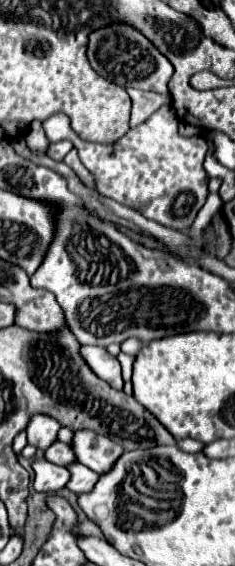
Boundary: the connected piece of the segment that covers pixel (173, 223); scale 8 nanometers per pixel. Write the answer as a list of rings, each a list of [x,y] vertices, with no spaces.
[[[163,105],[145,123],[133,127],[117,143],[87,143],[77,135],[71,139],[71,143],[77,147],[83,165],[95,175],[97,191],[101,195],[111,197],[165,227],[185,231],[193,225],[193,219],[209,193],[209,177],[203,169],[207,143],[199,135],[179,135],[178,125],[179,118],[174,108]]]

